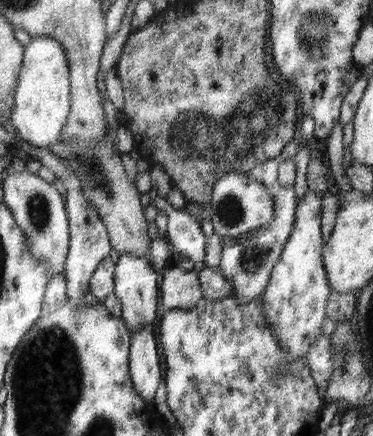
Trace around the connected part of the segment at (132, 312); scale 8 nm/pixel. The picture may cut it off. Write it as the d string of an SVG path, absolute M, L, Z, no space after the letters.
M138 254L120 255L115 268L115 293L123 306L121 317L124 322L127 322L132 335L147 324L154 324L158 318L158 302L160 302L158 280L160 280L160 273L154 270L147 258L140 258Z

